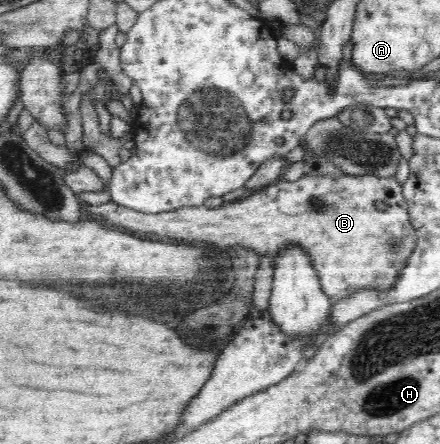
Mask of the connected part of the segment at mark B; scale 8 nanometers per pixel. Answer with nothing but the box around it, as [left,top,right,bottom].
[80,175,417,301]

